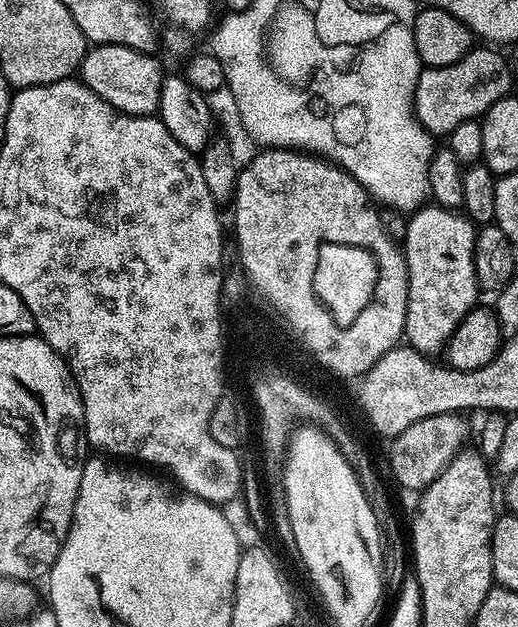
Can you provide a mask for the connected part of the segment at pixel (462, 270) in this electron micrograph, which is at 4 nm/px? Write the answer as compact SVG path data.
M430 203L419 208L406 225L406 274L408 275L408 311L406 312L405 340L410 348L427 355L441 354L450 343L456 327L475 308L474 301L480 296L476 271L474 270L475 226L469 217L453 209L442 209Z

